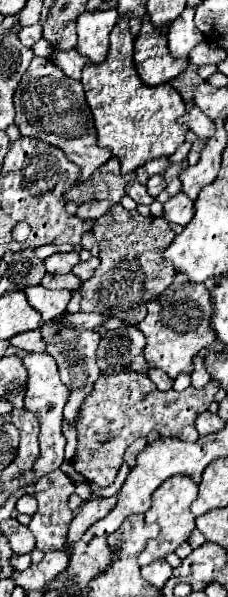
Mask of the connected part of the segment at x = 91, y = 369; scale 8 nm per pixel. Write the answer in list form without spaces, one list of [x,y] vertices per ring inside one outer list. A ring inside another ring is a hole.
[[[56,316],[54,320],[44,322],[40,326],[40,332],[42,332],[42,338],[46,340],[46,354],[50,354],[56,360],[62,382],[72,390],[70,400],[64,408],[64,418],[68,422],[76,424],[78,408],[80,408],[82,400],[92,392],[94,382],[100,378],[100,368],[96,364],[96,348],[98,348],[98,342],[100,342],[100,334],[92,332],[92,330],[84,330],[84,328],[76,330],[70,324],[66,324],[62,320],[62,316]]]

